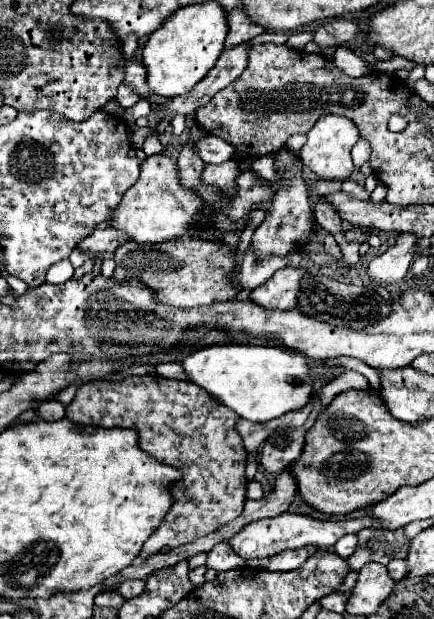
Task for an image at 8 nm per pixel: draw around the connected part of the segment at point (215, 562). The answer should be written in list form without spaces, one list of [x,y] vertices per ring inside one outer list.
[[[220,542],[208,552],[206,566],[216,570],[216,572],[226,572],[226,570],[232,570],[232,568],[244,568],[246,562],[240,556],[236,556],[234,550],[226,542]]]

